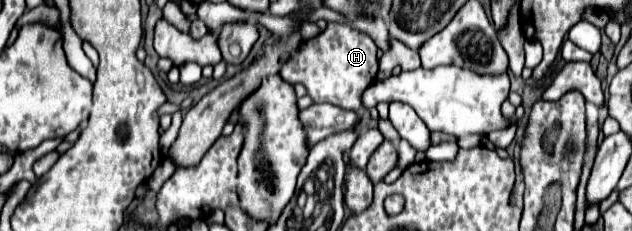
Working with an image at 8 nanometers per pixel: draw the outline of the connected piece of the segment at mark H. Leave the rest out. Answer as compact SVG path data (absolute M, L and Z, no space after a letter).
M329 22L327 28L315 38L303 40L303 44L299 44L299 48L287 58L281 76L289 84L303 84L315 102L329 102L345 110L359 112L363 88L375 80L379 71L378 58L382 55L383 51L378 50L369 34L347 24Z

